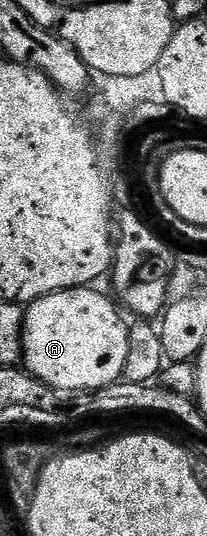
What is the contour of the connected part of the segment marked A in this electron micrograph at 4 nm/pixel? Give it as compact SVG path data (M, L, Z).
M93 287L60 289L57 293L28 302L21 326L21 355L24 368L32 377L63 391L92 391L122 380L130 326L121 318L122 310L115 304L114 298L104 297L95 290Z

